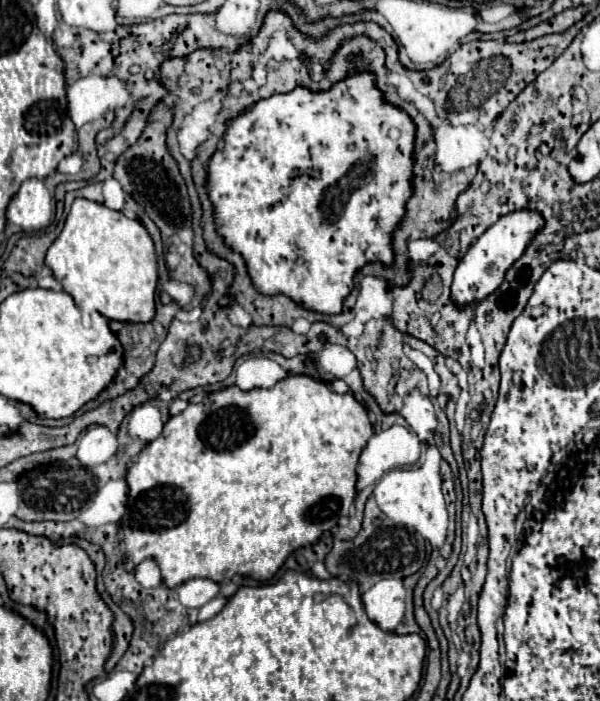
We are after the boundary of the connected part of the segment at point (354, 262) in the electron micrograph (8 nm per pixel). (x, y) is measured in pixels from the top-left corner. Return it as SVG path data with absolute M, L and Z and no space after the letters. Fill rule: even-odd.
M355 73L345 81L337 83L327 93L311 93L307 89L293 89L285 95L273 95L255 103L245 115L239 115L227 129L223 141L223 151L217 151L209 161L209 199L215 207L215 223L219 233L225 237L225 243L231 245L245 257L249 275L257 289L265 295L283 293L293 301L301 303L307 309L315 309L319 313L335 315L341 311L343 299L353 289L353 275L359 267L369 261L381 261L391 265L393 249L391 249L391 233L401 221L405 213L405 203L411 197L411 167L413 167L413 137L415 125L409 115L401 109L395 109L381 101L381 91L375 89L375 77L371 73Z

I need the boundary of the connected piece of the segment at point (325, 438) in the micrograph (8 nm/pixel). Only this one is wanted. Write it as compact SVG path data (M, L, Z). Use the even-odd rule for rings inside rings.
M287 375L275 387L271 389L251 389L241 391L239 387L231 385L223 391L211 393L199 403L189 403L189 407L173 415L165 427L163 433L151 441L135 459L135 463L127 471L127 483L129 483L129 501L127 501L127 517L123 519L123 531L125 531L125 553L133 559L133 563L141 563L145 557L153 557L159 567L161 575L167 587L175 589L177 585L185 583L187 579L195 577L207 577L217 583L223 579L231 579L233 575L247 575L259 581L269 581L275 577L275 573L285 563L285 557L293 553L295 549L315 543L325 531L331 531L339 517L349 517L349 509L355 501L357 489L357 463L359 455L367 443L367 439L373 435L373 425L369 421L367 409L363 403L359 403L351 393L335 393L329 383L313 379L309 375Z

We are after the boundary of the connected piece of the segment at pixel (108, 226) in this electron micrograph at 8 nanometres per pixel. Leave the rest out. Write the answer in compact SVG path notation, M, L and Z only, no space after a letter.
M75 199L61 235L47 251L45 263L83 313L101 313L111 321L149 323L155 317L157 255L147 229L119 211Z

